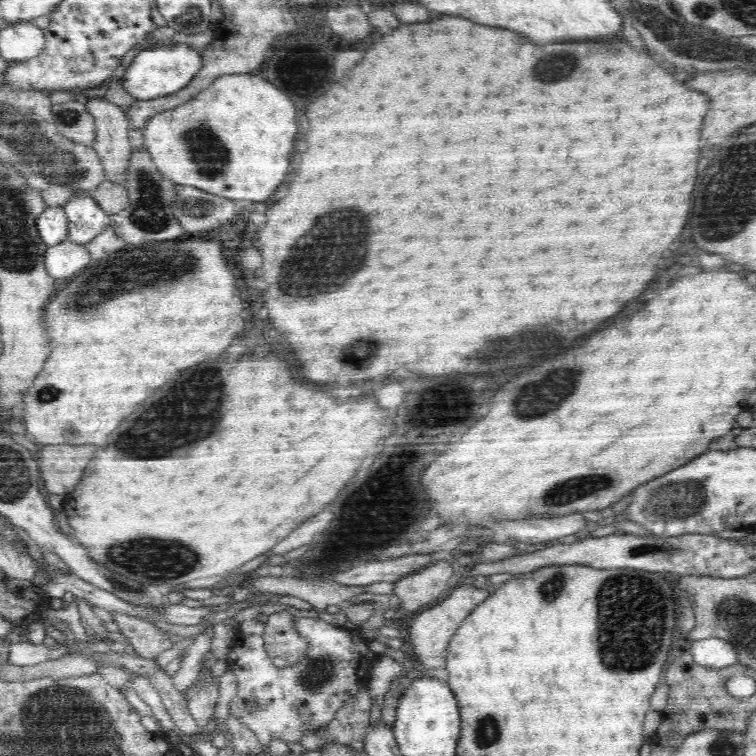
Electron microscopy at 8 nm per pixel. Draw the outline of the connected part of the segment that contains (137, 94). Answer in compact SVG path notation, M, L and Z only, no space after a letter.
M160 44L151 49L142 50L132 59L122 78L128 94L138 100L150 100L162 95L171 95L190 84L202 68L201 53L190 44Z

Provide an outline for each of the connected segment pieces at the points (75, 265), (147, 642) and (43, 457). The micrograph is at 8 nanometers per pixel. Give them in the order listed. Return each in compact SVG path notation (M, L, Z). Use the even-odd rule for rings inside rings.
M68 238L60 244L47 247L44 260L48 275L57 283L58 278L68 278L92 264L86 245L72 243Z
M118 612L112 616L138 655L146 659L156 659L162 652L173 648L173 642L165 638L165 632L158 626Z
M70 444L41 445L37 454L42 488L45 492L66 495L84 474L86 464L98 451L96 446Z

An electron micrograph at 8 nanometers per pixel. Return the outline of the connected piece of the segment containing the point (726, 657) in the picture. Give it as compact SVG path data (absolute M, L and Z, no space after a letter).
M708 638L692 642L689 651L700 666L724 668L733 665L738 667L738 656L732 643L722 638Z

